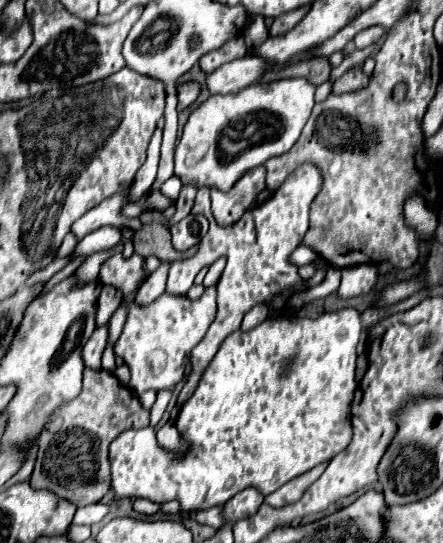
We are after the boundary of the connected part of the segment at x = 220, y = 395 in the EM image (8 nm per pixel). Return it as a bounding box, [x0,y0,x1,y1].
[110,309,362,513]

